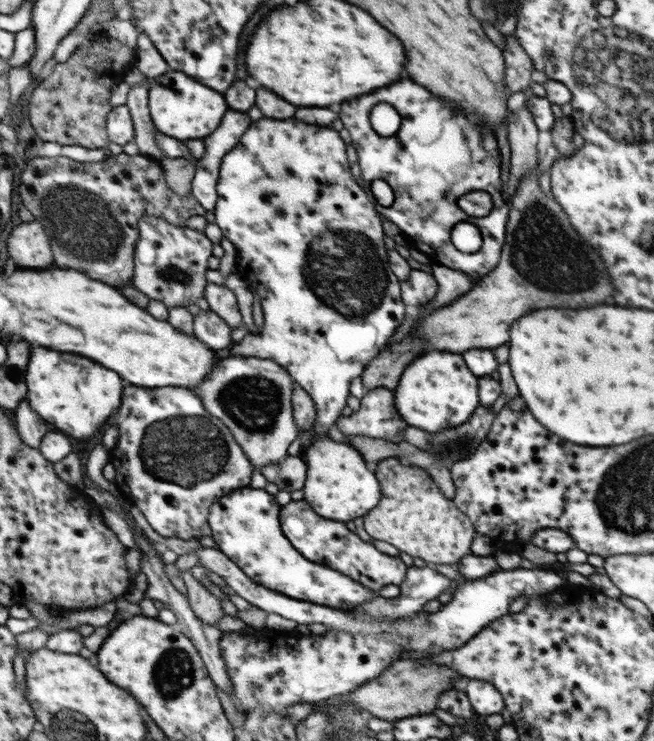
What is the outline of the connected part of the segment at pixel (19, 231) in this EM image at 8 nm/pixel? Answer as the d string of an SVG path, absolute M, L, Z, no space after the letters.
M40 221L18 225L8 238L7 250L16 266L22 268L46 268L52 264L52 245Z

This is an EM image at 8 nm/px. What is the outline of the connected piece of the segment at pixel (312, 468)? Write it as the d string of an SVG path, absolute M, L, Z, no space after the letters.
M322 437L308 447L303 457L307 466L303 499L322 518L346 523L368 514L380 502L380 484L376 474L370 472L372 466L352 445Z

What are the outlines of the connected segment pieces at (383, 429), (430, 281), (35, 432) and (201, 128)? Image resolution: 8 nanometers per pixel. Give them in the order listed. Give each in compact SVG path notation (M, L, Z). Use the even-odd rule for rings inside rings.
M373 388L361 399L360 408L337 420L339 432L399 443L409 424L394 408L394 394L386 388Z
M412 269L410 277L406 281L402 281L401 284L401 297L405 306L426 304L434 298L434 294L438 290L434 276L423 270Z
M27 397L19 403L16 410L16 424L19 434L28 446L36 447L41 445L42 437L48 433L51 425L47 423L32 407L30 406Z
M169 70L150 80L149 111L156 130L178 141L204 140L222 120L226 112L224 96L194 82L194 79L180 71Z

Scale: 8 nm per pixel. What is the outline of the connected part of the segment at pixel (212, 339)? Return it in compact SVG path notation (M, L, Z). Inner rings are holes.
M200 310L193 316L193 330L196 338L204 338L204 344L212 350L222 350L232 346L233 329L212 310Z

